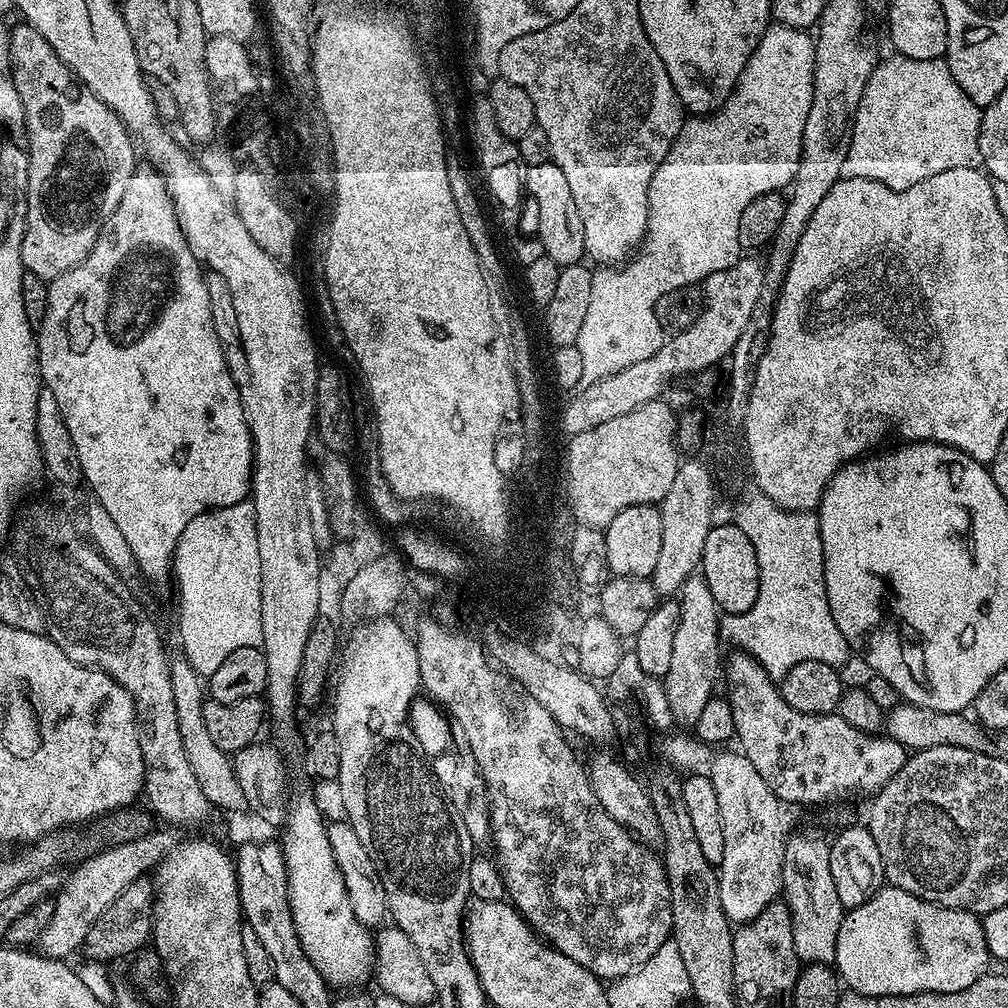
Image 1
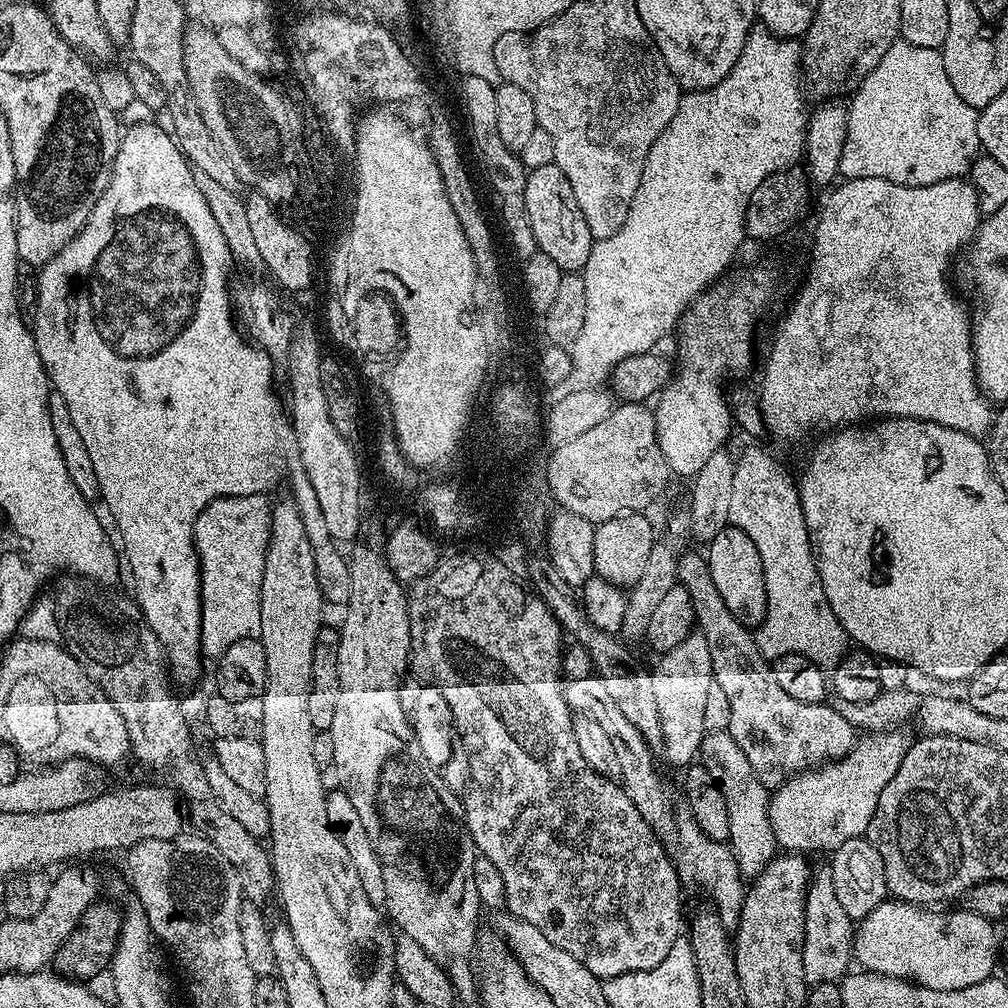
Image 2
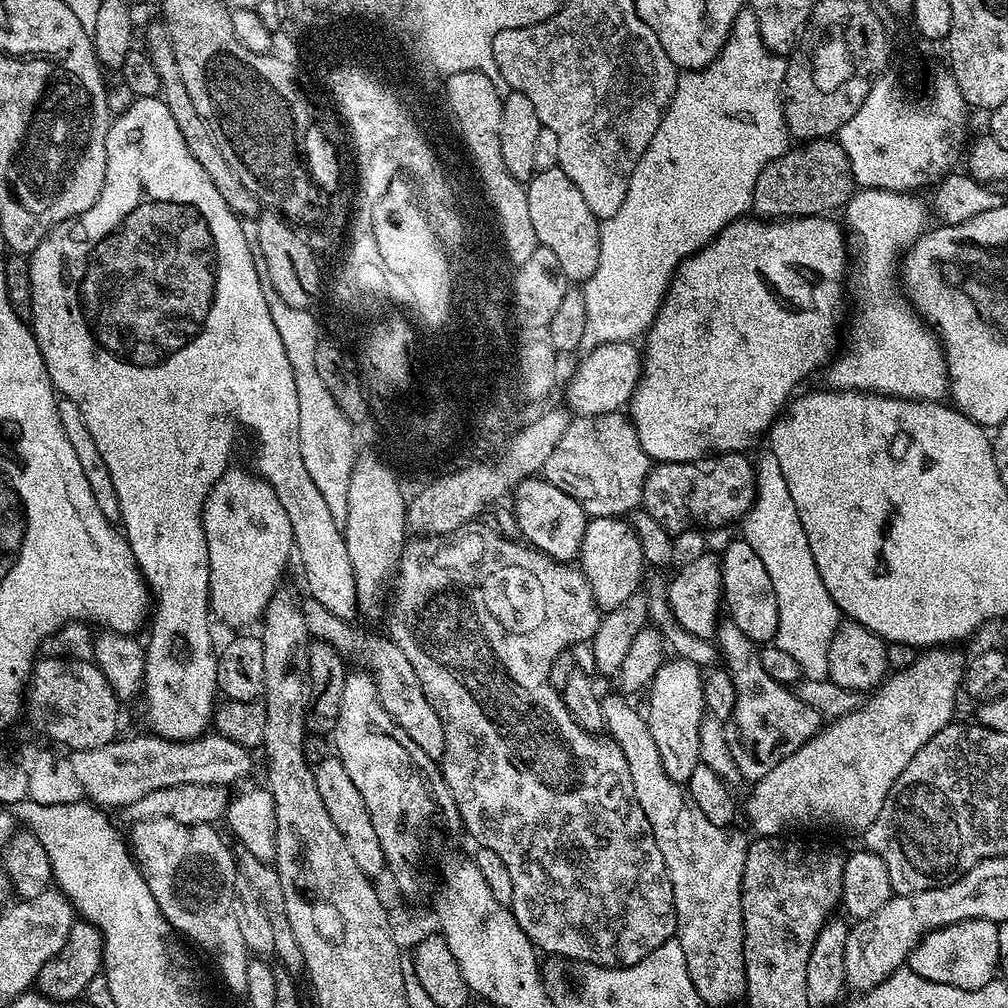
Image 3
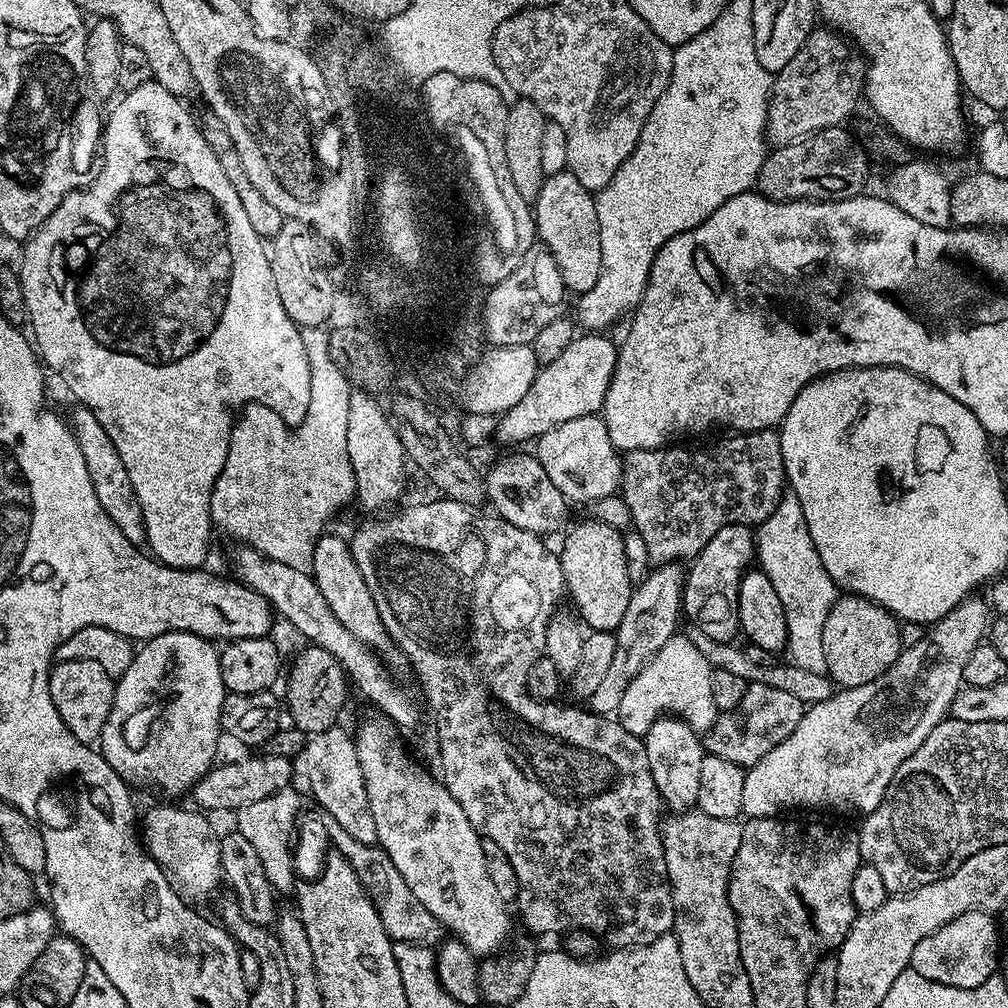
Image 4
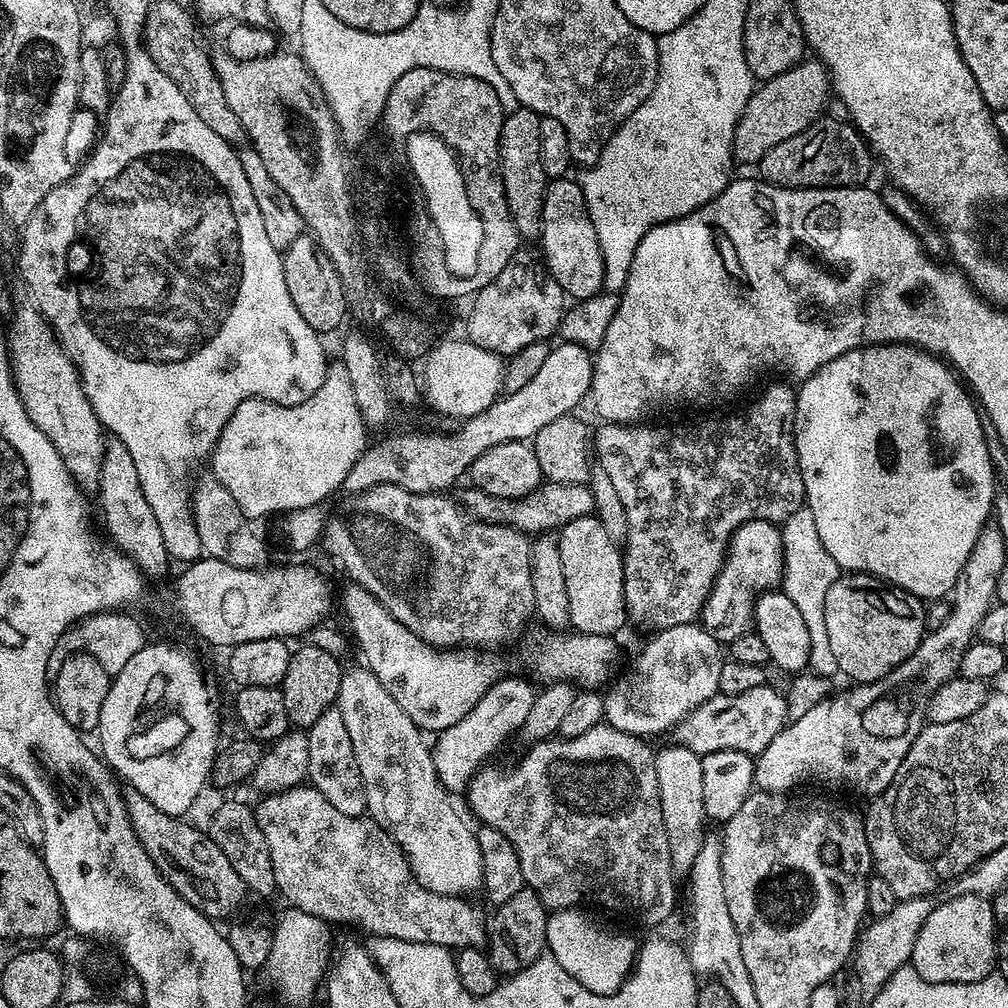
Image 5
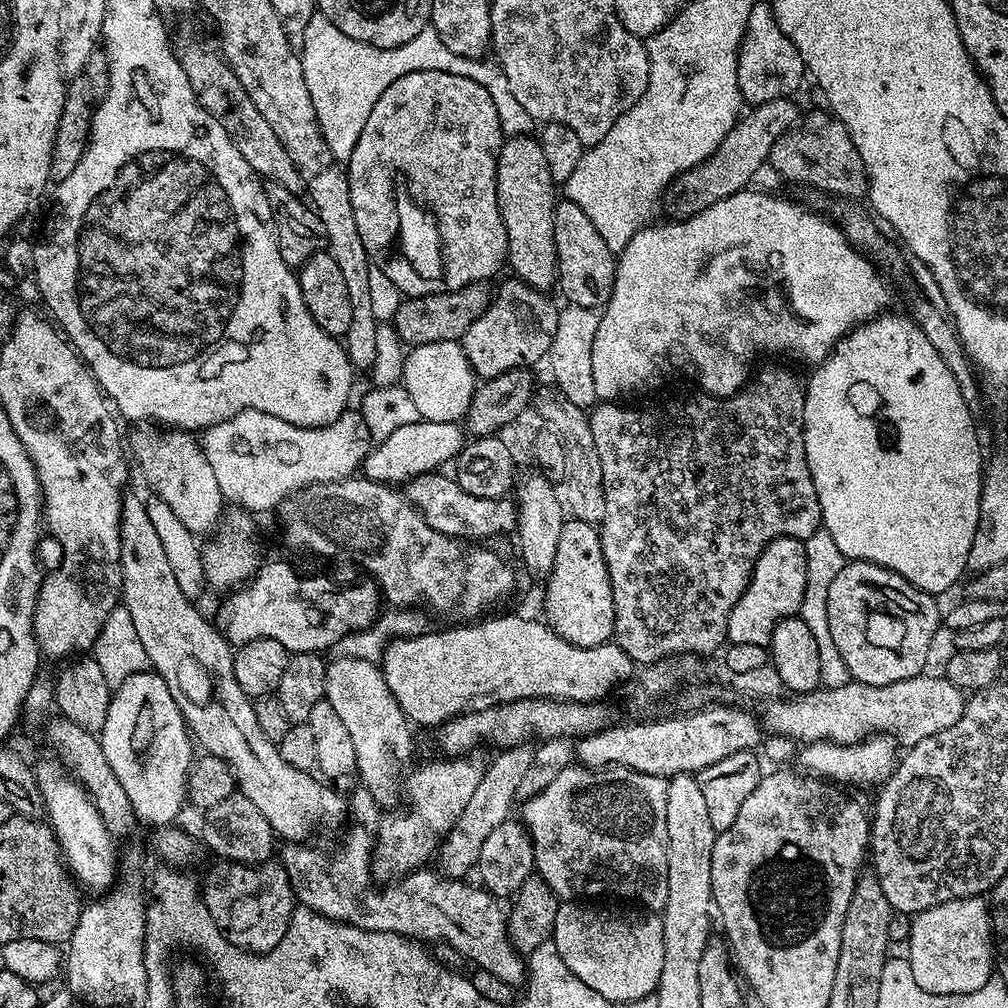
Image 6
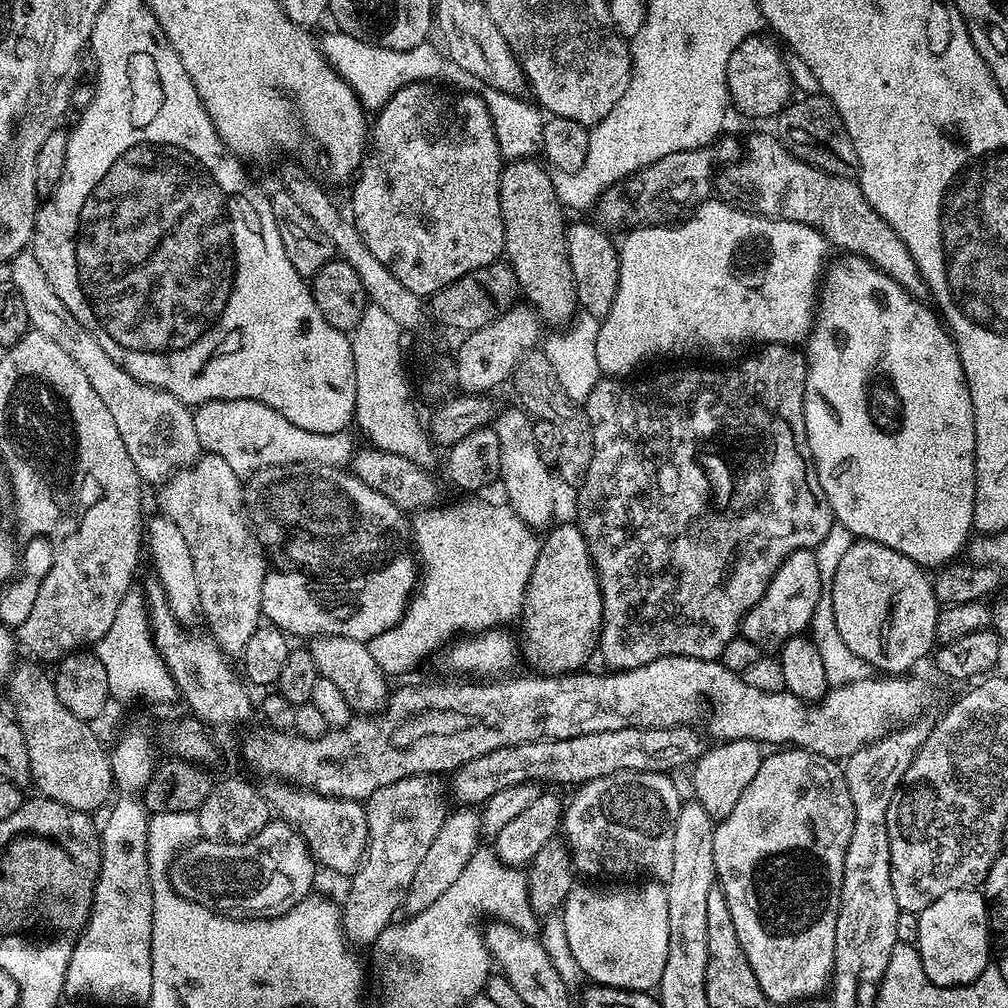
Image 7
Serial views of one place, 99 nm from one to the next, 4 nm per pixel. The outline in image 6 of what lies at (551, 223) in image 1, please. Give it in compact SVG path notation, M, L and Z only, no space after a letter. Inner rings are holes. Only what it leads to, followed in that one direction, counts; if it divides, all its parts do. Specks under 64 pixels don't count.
M561 199L554 210L554 246L556 247L556 278L569 304L593 310L603 309L614 290L617 257L613 248L598 234L594 222L573 200Z

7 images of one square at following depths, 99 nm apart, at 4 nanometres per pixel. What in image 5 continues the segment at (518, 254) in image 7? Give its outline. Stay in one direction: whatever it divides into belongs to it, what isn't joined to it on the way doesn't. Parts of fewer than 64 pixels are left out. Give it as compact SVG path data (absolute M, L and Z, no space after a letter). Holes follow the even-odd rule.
M519 107L516 112L505 115L500 131L500 181L504 183L504 197L508 213L517 233L521 237L539 237L542 222L544 191L550 183L550 177L542 166L542 142L540 141L540 118L537 112Z

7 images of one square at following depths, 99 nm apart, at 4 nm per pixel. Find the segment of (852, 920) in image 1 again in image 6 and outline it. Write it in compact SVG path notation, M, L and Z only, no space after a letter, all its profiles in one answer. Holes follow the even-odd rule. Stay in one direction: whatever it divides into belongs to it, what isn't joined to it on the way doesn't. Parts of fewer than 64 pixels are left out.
M957 896L955 900L943 900L941 904L930 906L926 910L915 913L911 917L912 929L906 941L906 959L914 970L914 978L928 992L973 992L974 990L986 986L986 982L994 976L994 933L992 930L992 918L990 915L990 904L987 899L975 896Z

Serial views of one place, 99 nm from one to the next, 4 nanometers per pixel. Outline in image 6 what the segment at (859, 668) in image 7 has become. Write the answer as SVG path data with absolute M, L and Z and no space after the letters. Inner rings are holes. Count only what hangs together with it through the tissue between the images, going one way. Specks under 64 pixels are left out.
M817 527L804 540L804 549L806 550L806 562L808 569L806 570L806 594L804 601L799 610L800 619L806 622L806 626L810 626L810 634L814 634L814 638L818 641L818 658L822 662L822 670L820 671L820 682L823 687L837 688L843 684L849 683L848 667L846 662L842 662L842 654L838 654L838 646L834 646L834 638L830 638L830 622L826 614L826 598L830 594L830 582L834 582L834 578L838 574L838 570L846 562L842 550L838 550L838 546L834 543L834 538L830 538L830 534L823 528Z

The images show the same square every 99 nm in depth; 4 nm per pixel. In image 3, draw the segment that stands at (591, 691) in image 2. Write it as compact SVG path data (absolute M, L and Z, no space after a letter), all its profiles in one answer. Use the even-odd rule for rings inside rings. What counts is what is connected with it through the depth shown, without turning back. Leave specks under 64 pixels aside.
M605 695L600 701L606 732L615 740L622 754L626 754L626 766L630 766L630 778L634 782L634 798L646 814L648 825L654 834L654 842L658 842L658 850L662 850L662 862L668 867L676 911L675 939L682 946L682 954L686 954L686 970L690 970L690 982L694 982L694 990L698 990L705 1005L728 1004L731 1000L743 1001L748 983L744 973L744 919L740 895L749 837L744 837L736 826L714 826L714 822L710 822L710 818L706 818L702 810L698 810L687 787L676 784L666 774L666 770L662 770L662 760L658 758L654 738L650 738L647 719L641 713L639 716L627 704L629 701L623 695L615 695Z

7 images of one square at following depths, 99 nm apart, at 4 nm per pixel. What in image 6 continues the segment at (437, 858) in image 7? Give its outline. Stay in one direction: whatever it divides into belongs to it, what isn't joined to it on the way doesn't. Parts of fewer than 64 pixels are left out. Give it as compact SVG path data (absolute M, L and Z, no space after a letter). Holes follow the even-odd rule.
M528 742L516 744L513 748L505 748L497 751L496 757L490 760L485 767L482 782L478 782L478 790L474 790L474 795L470 797L470 803L466 810L456 820L456 825L451 828L448 835L440 842L438 849L438 860L440 856L439 871L448 878L464 878L467 872L477 867L482 854L482 842L486 842L490 830L498 826L502 821L509 819L512 803L518 800L517 792L521 785L522 778L525 777L526 770L529 769L533 745Z

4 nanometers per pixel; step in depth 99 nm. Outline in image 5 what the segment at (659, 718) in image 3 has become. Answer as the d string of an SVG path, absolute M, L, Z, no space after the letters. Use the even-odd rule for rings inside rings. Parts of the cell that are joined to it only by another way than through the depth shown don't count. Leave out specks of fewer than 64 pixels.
M669 744L669 748L664 748L661 752L659 749L655 753L662 822L666 826L672 871L676 874L686 874L694 866L694 858L698 858L698 850L702 850L706 839L704 824L706 825L708 815L702 802L702 757L681 744Z

